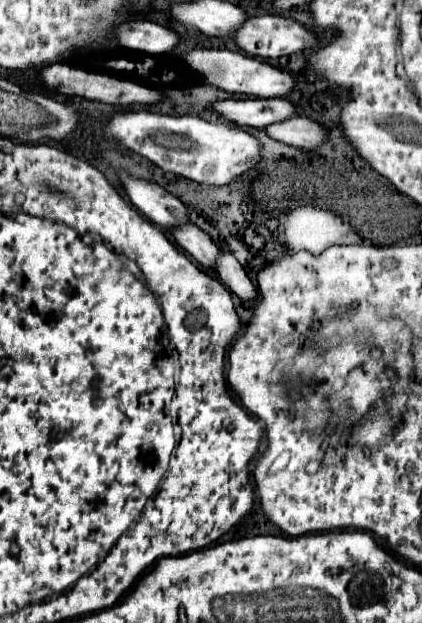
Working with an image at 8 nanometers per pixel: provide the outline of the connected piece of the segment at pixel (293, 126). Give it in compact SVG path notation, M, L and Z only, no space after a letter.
M288 118L286 122L268 126L266 134L278 142L306 150L320 148L328 140L328 130L310 118Z

